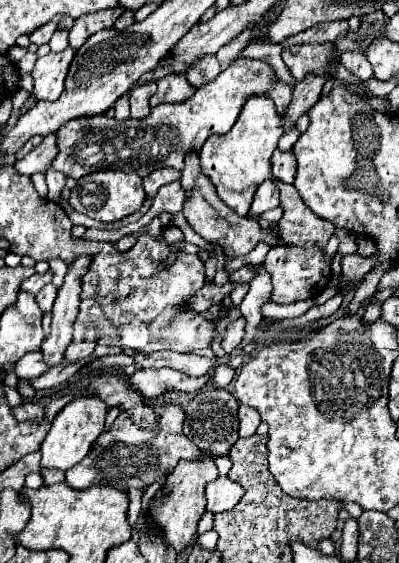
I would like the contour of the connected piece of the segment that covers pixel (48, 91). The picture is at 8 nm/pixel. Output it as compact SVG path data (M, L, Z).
M68 46L64 52L50 52L36 60L32 70L34 94L38 100L56 100L64 90L64 78L68 74L70 62L74 58L74 48Z

